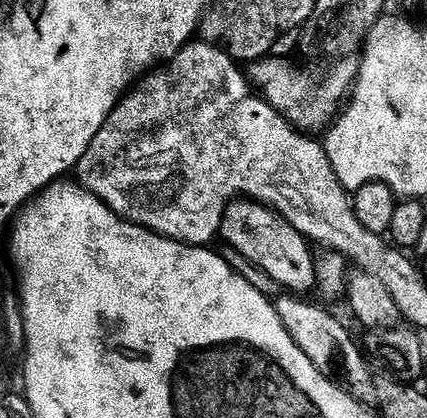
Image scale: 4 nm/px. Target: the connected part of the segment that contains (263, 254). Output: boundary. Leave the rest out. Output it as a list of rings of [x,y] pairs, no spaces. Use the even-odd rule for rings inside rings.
[[[255,202],[245,203],[237,203],[225,213],[219,233],[223,243],[242,254],[242,257],[264,272],[281,289],[292,294],[312,292],[317,287],[317,257],[312,256],[309,241],[268,206]]]

